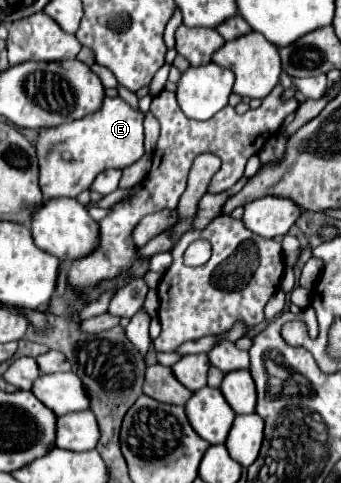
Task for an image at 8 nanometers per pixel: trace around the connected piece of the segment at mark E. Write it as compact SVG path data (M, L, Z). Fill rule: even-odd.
M120 96L104 98L102 108L74 122L40 128L34 142L38 156L38 184L46 198L76 198L92 180L108 168L126 168L144 156L144 114L128 106Z

